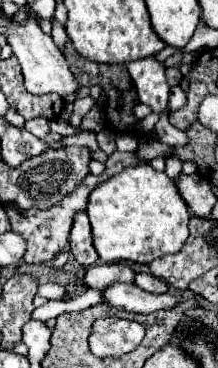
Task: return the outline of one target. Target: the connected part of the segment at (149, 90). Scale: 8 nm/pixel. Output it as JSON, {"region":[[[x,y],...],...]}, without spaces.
{"region":[[[144,58],[130,62],[128,72],[134,80],[140,102],[150,106],[152,112],[164,114],[168,110],[168,96],[170,96],[170,86],[166,84],[164,66],[158,64],[154,58]]]}

